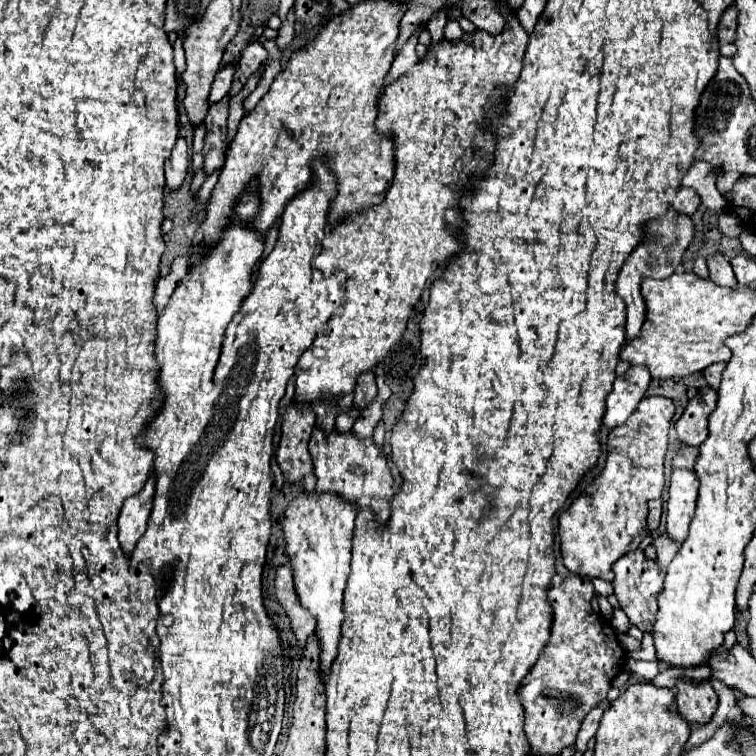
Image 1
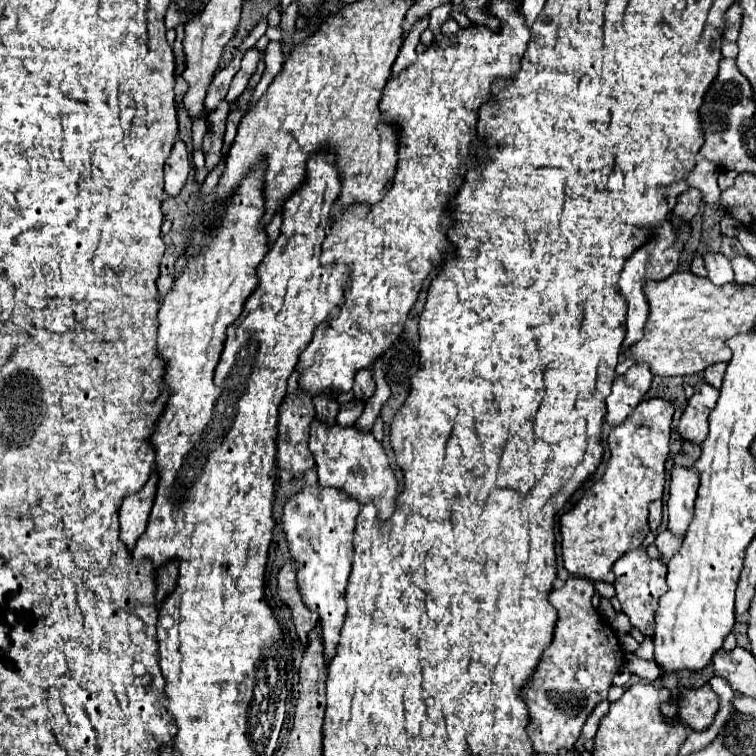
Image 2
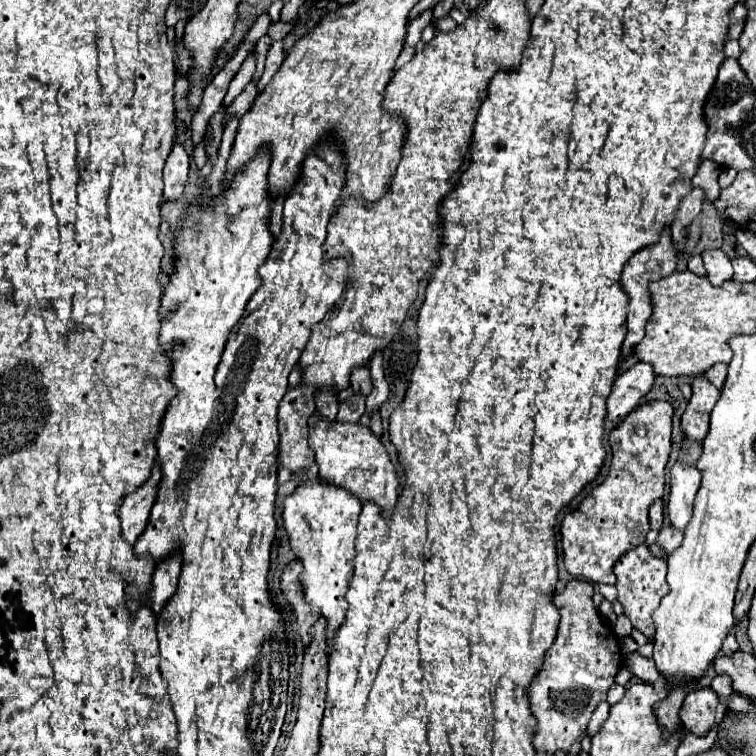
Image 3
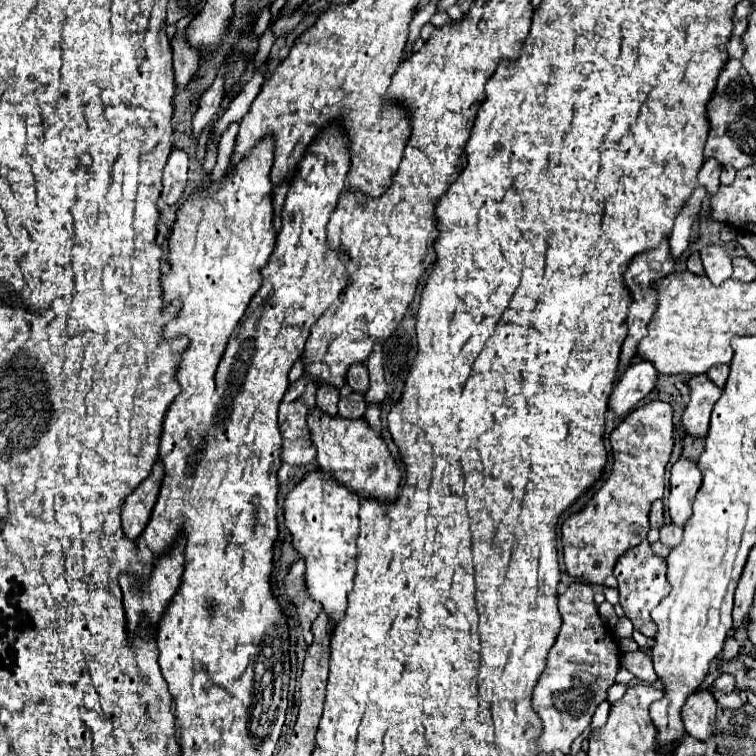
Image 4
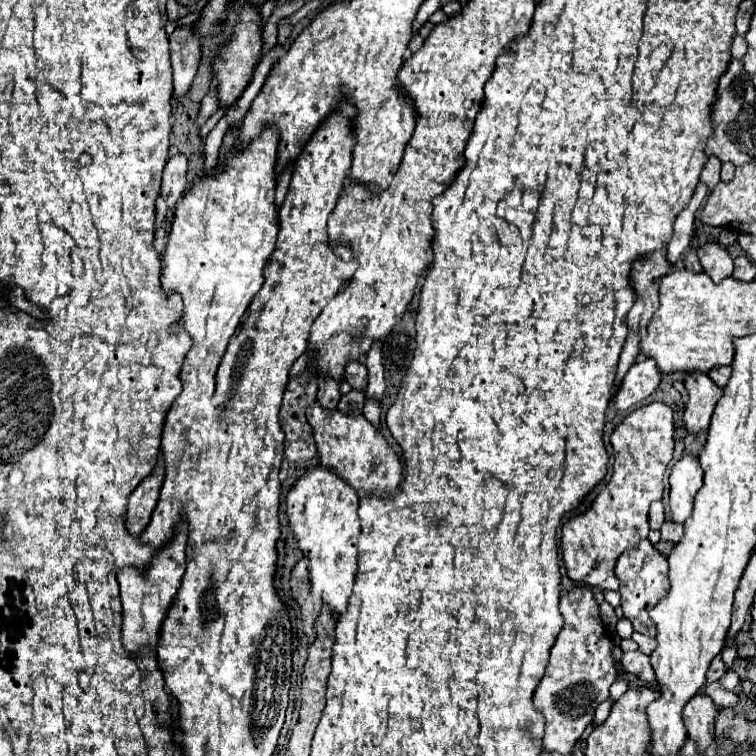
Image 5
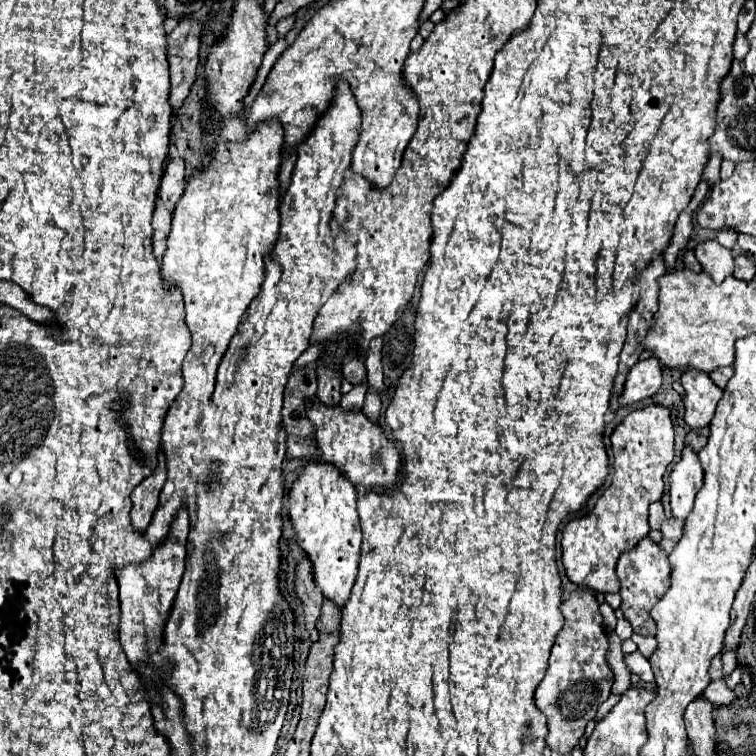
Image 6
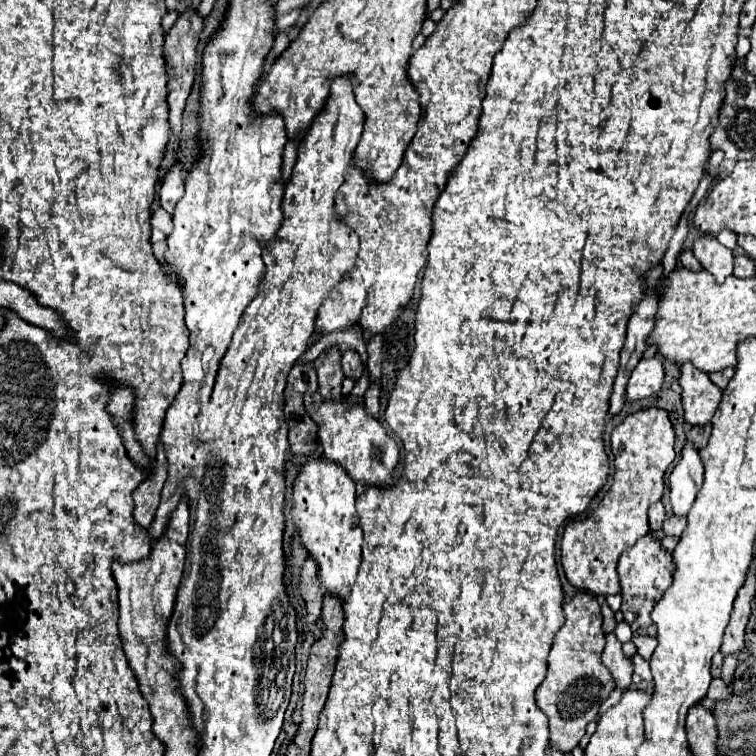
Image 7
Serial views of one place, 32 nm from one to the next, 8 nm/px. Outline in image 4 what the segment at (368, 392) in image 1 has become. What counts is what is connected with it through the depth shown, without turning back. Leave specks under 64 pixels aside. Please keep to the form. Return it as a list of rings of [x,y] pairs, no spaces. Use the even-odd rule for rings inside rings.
[[[356,364],[356,366],[350,368],[350,372],[348,372],[348,386],[354,392],[360,392],[360,394],[368,392],[370,378],[368,378],[368,368],[364,364]]]

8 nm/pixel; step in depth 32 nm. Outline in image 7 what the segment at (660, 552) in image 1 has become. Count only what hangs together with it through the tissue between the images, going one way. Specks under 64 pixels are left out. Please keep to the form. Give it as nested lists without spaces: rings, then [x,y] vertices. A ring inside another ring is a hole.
[[[670,516],[664,520],[664,534],[666,536],[674,536],[674,538],[680,538],[682,536],[682,530],[686,528],[686,518],[678,518],[678,516]]]

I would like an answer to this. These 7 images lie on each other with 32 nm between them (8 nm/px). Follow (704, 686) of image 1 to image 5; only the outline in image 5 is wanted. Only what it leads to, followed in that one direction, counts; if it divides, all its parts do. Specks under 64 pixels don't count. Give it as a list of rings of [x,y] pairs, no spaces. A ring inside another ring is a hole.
[[[698,692],[684,706],[682,718],[686,724],[686,732],[698,744],[702,754],[710,746],[710,742],[714,740],[714,718],[716,718],[716,714],[718,714],[716,704],[704,692]]]

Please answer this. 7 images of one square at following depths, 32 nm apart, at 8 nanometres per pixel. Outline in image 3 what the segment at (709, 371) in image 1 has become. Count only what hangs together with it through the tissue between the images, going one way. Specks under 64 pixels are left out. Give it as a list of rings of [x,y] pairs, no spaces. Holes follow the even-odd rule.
[[[714,364],[704,372],[706,380],[712,382],[716,388],[722,388],[724,380],[726,380],[726,364]]]

